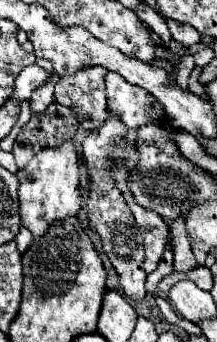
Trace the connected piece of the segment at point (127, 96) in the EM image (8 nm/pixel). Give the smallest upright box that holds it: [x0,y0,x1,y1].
[107,72,167,144]

